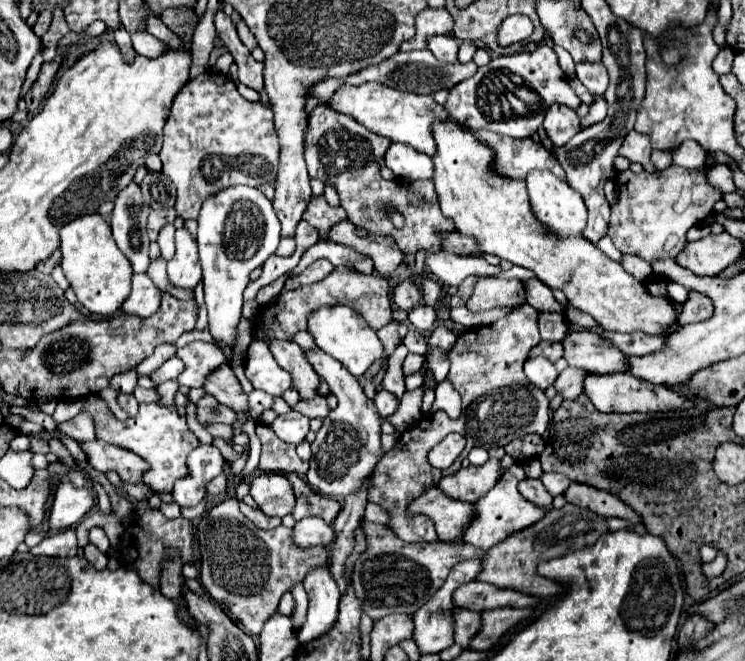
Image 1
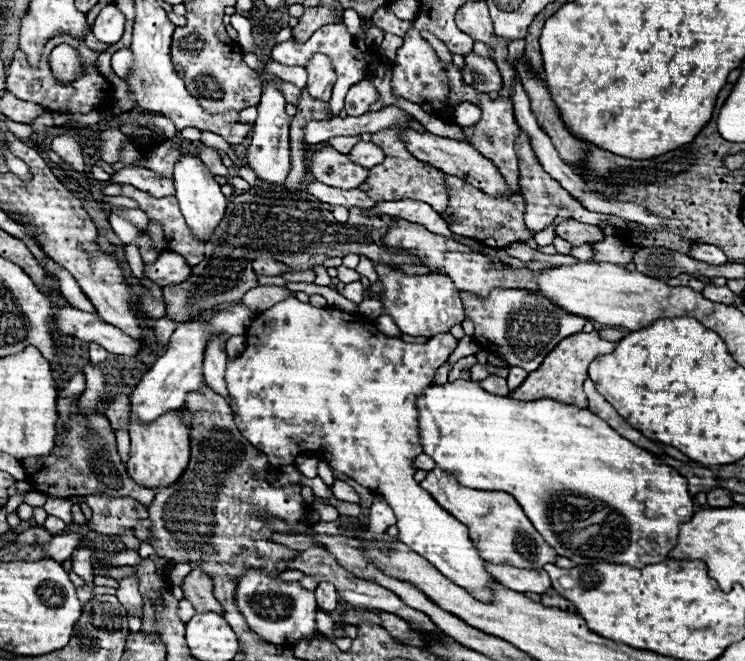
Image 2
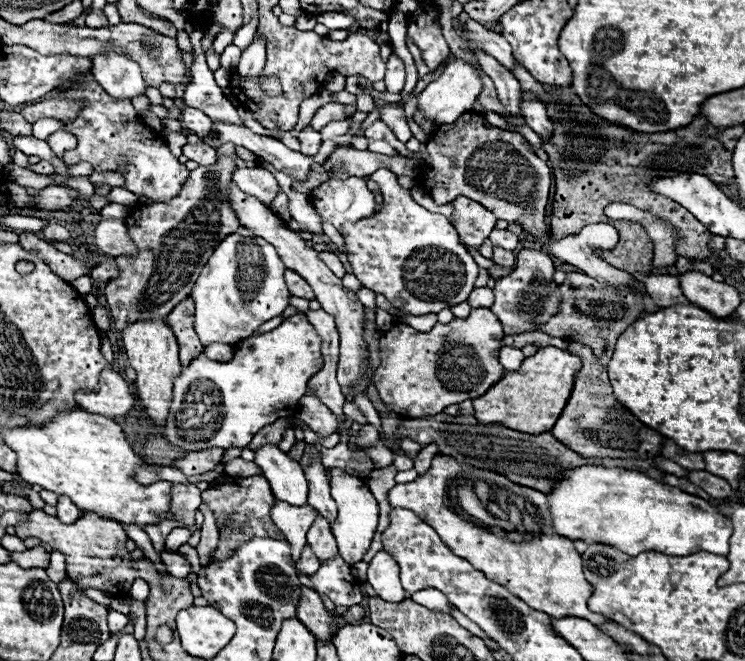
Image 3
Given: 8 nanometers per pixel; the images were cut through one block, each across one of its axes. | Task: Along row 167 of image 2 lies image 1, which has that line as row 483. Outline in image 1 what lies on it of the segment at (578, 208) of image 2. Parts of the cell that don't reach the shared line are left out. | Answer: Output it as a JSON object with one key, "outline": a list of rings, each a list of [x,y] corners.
{"outline":[[[526,478],[518,484],[518,492],[532,504],[540,506],[540,508],[548,508],[552,506],[552,496],[546,492],[546,488],[542,486],[540,480],[532,480],[532,478]]]}

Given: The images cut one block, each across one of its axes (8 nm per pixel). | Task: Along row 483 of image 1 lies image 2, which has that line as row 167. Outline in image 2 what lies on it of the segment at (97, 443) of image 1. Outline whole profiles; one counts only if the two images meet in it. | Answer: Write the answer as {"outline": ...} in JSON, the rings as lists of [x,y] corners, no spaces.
{"outline":[[[130,166],[130,168],[122,168],[114,174],[110,174],[110,182],[114,184],[132,184],[144,192],[148,192],[150,196],[162,198],[162,196],[172,196],[174,194],[174,184],[170,178],[158,176],[156,172],[150,172],[146,168],[138,168],[138,166]]]}

